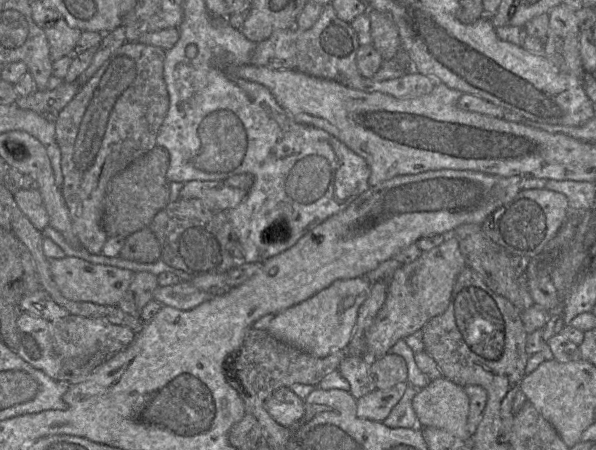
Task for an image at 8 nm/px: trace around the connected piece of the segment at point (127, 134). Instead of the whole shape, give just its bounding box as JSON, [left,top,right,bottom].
[55,42,169,254]

